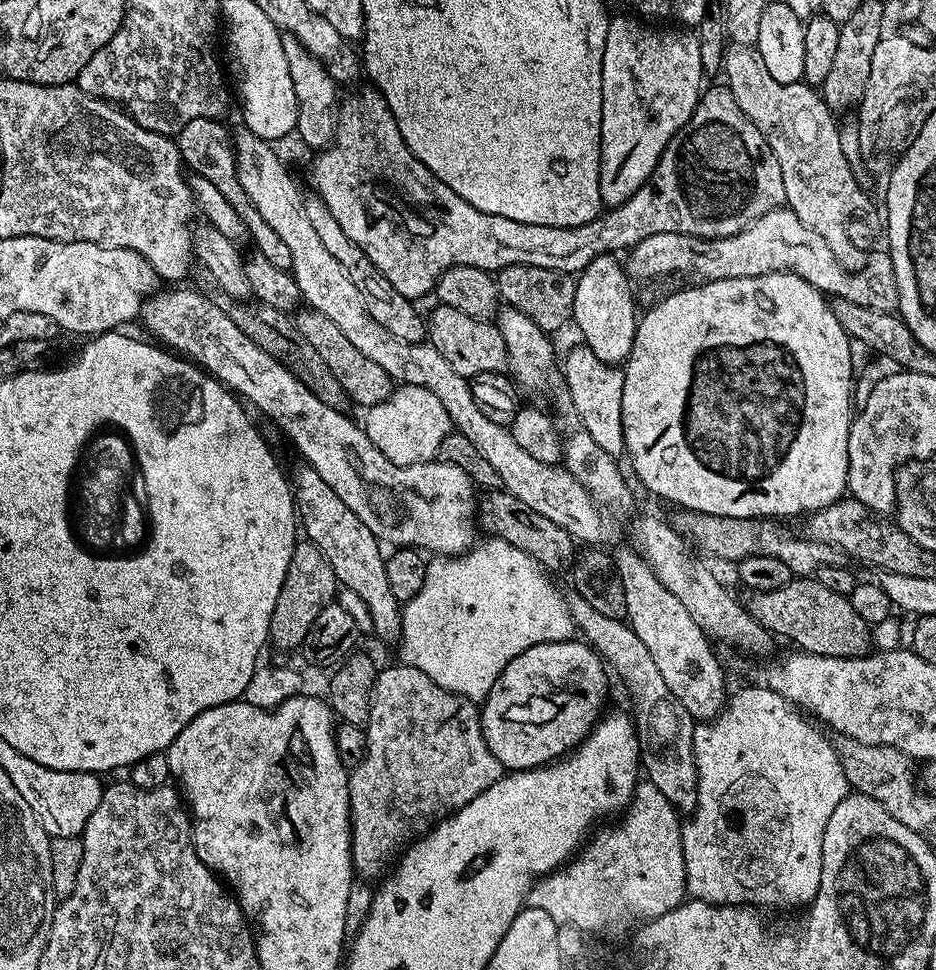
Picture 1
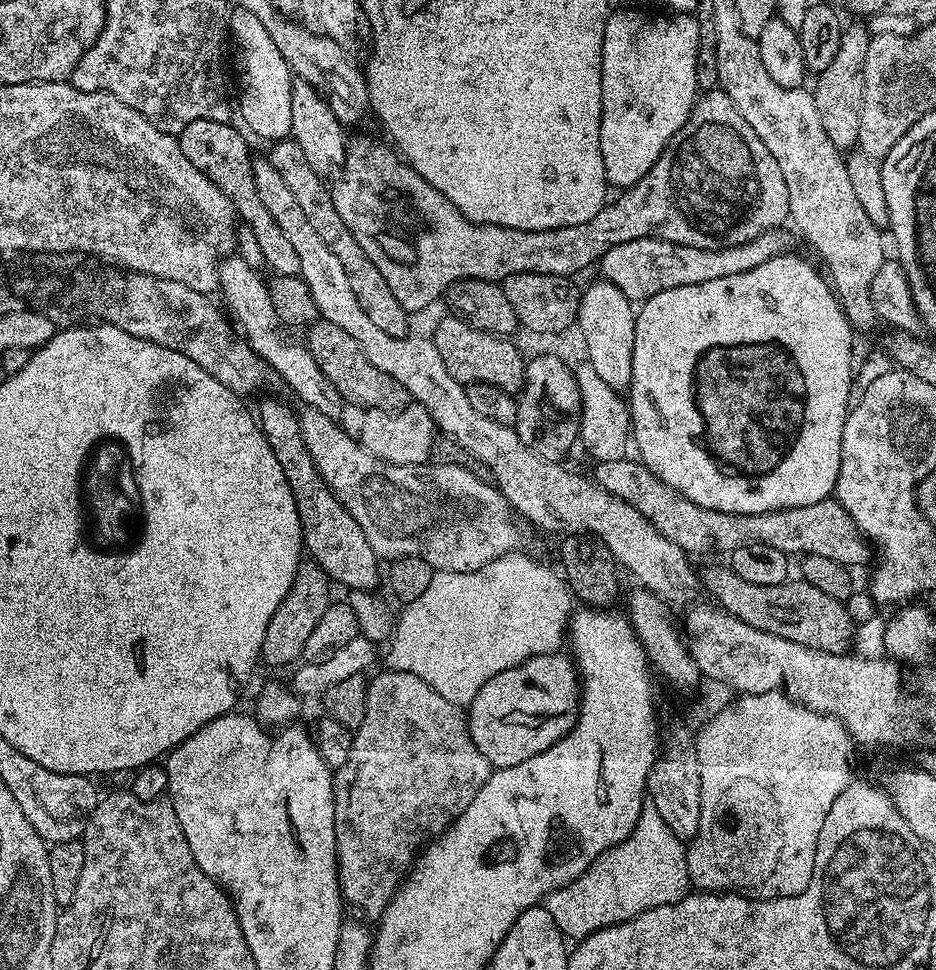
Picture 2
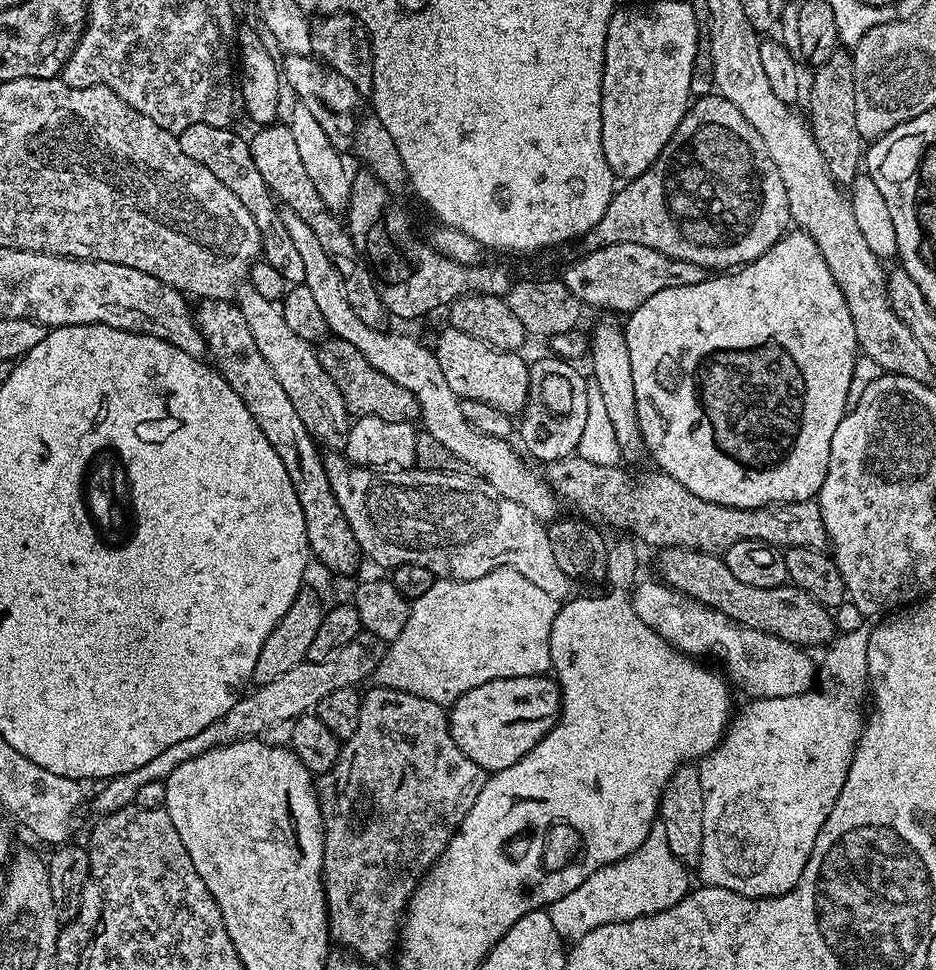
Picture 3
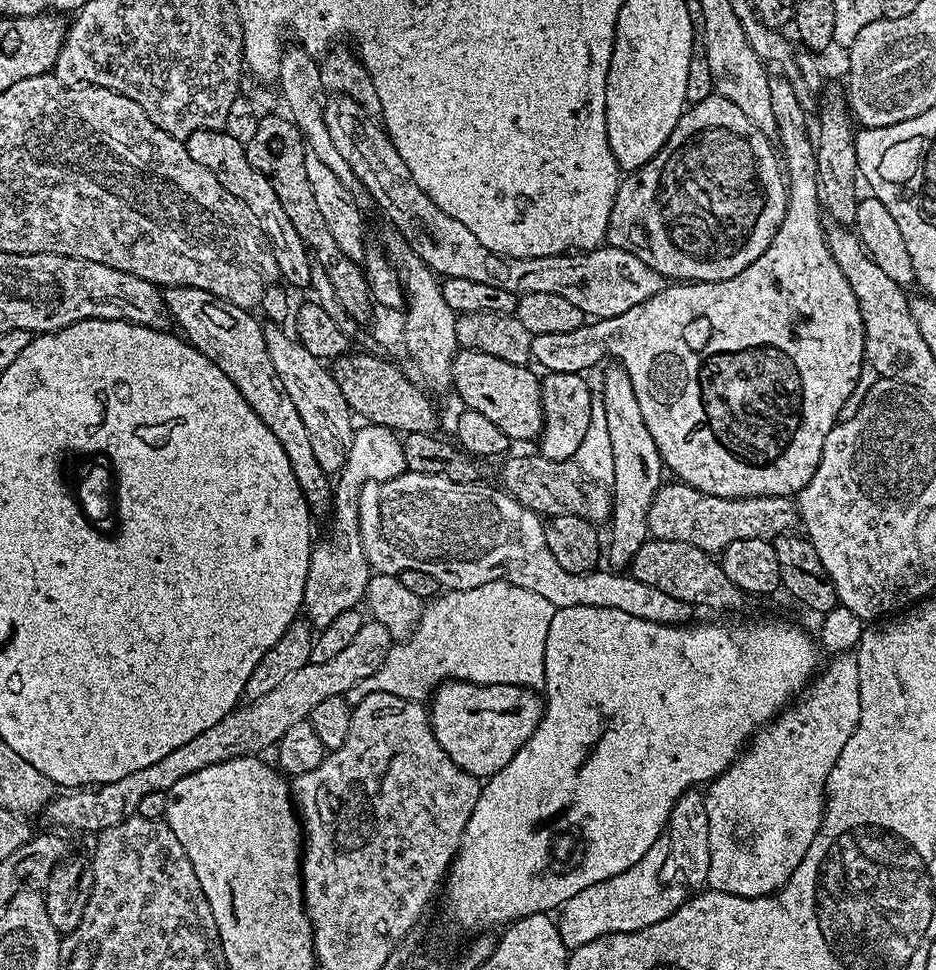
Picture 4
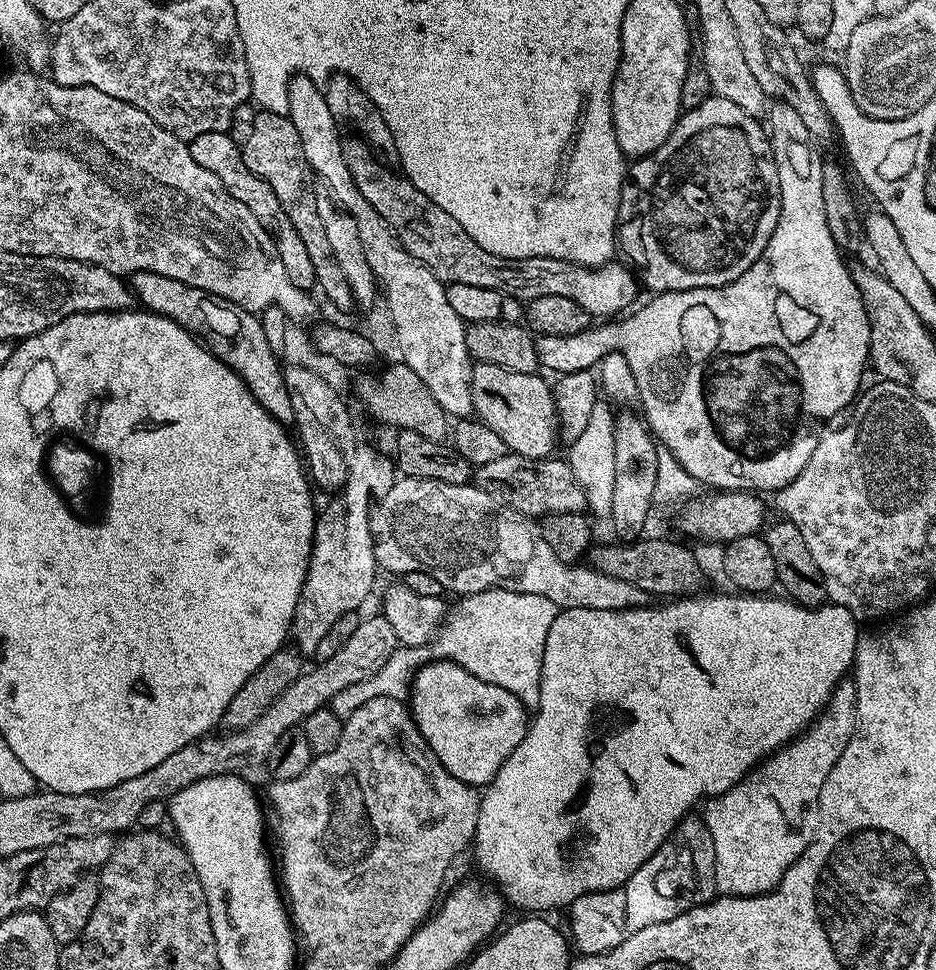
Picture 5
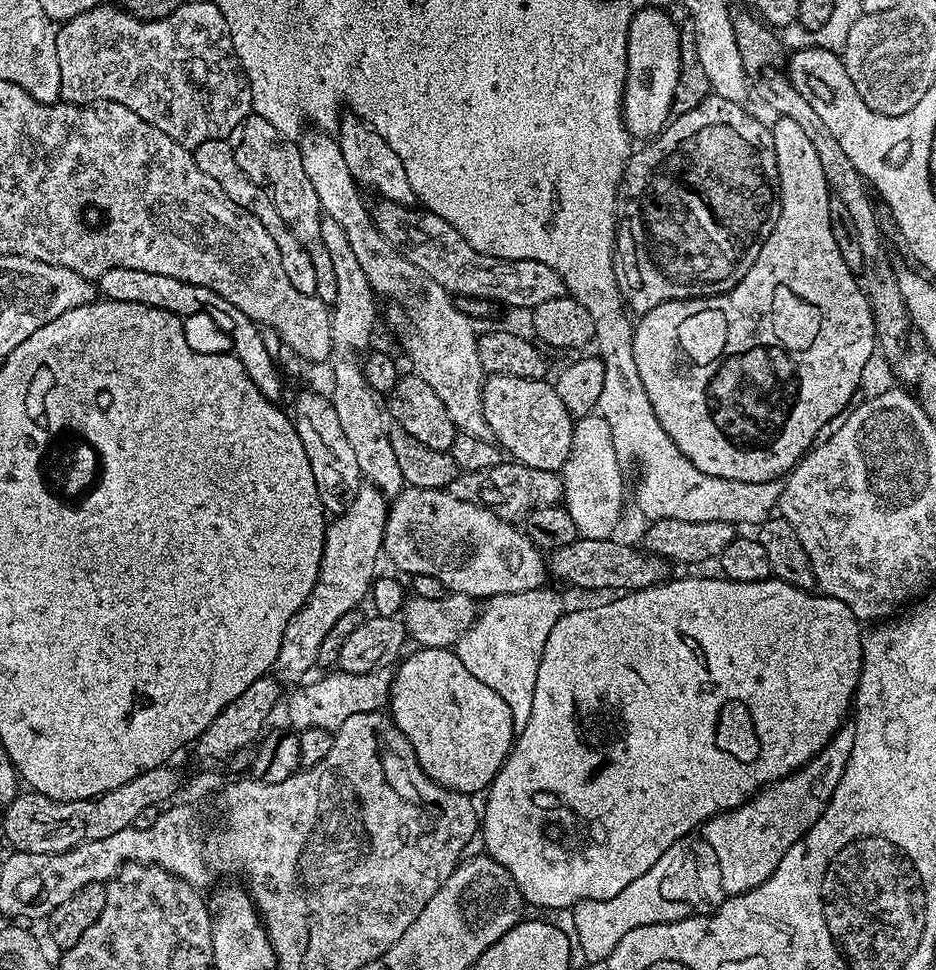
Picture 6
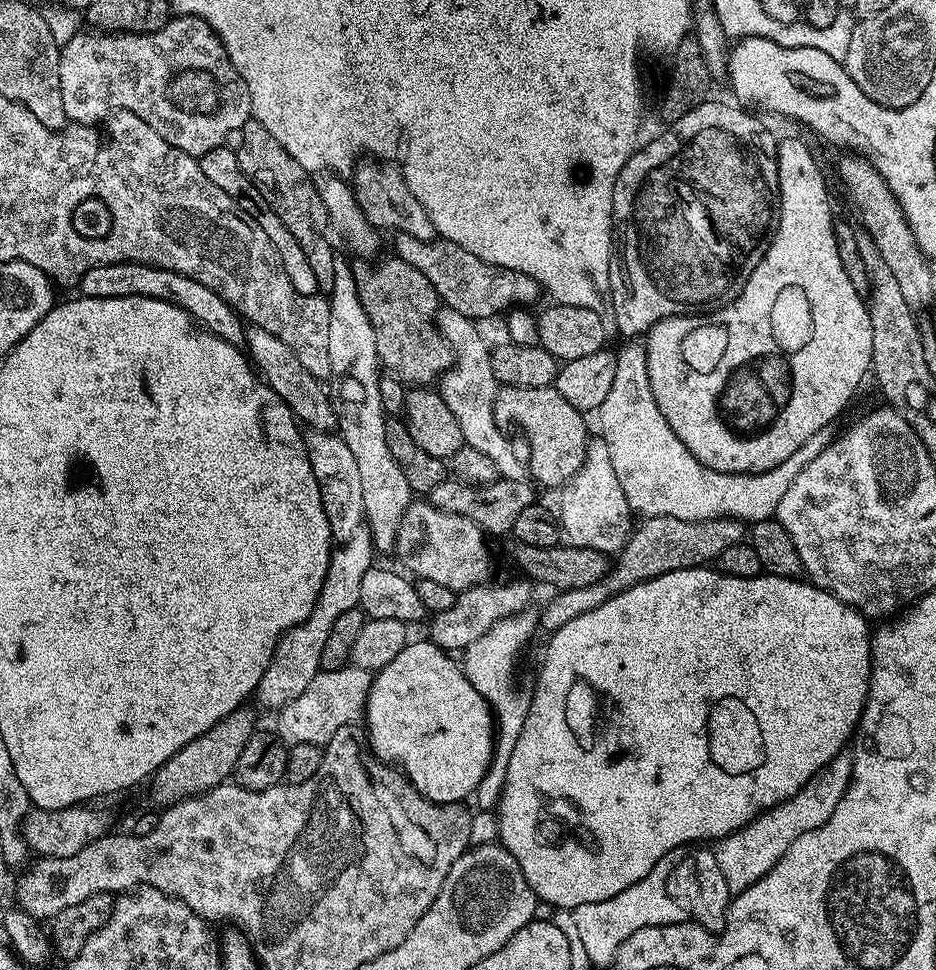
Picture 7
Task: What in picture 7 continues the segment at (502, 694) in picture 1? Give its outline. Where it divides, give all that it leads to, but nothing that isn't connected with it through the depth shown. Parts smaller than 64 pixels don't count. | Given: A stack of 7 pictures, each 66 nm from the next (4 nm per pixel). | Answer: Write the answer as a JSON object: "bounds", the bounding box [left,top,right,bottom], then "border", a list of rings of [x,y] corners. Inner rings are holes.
{"bounds":[363,639,496,804],"border":[[[413,639],[396,655],[394,662],[390,662],[372,676],[372,688],[368,691],[368,702],[364,706],[363,715],[363,719],[368,720],[368,740],[366,736],[366,744],[370,752],[370,747],[372,747],[373,754],[380,759],[377,761],[388,766],[396,766],[396,763],[400,763],[401,769],[399,768],[399,771],[425,798],[432,800],[435,804],[458,804],[467,801],[467,796],[469,799],[475,793],[478,782],[482,782],[482,778],[492,761],[492,752],[496,749],[496,726],[492,715],[492,707],[486,702],[486,698],[482,698],[482,694],[478,694],[478,690],[474,690],[474,686],[468,675],[465,674],[463,667],[457,661],[455,664],[448,656],[451,655],[445,649],[433,644],[431,639]]]}

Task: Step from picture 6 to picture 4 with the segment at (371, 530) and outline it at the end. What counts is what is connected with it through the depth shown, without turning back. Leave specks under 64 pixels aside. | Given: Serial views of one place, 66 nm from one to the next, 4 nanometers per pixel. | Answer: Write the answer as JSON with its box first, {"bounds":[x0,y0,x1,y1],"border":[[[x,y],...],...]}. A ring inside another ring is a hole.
{"bounds":[302,423,406,630],"border":[[[365,423],[360,427],[352,433],[350,454],[346,454],[344,469],[340,471],[334,484],[334,495],[330,501],[332,529],[325,540],[317,539],[312,545],[302,612],[307,623],[316,630],[330,626],[330,622],[334,622],[338,614],[346,614],[346,610],[357,607],[364,598],[370,569],[368,559],[364,556],[358,522],[356,499],[360,497],[360,491],[366,484],[387,485],[390,478],[400,476],[406,471],[404,445],[397,433],[377,424]]]}

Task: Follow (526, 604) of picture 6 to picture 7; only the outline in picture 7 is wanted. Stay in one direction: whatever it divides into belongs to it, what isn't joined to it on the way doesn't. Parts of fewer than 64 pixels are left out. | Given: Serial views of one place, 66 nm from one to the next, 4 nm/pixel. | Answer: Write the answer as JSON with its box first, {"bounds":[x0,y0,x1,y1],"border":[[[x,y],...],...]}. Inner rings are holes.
{"bounds":[462,610,538,809],"border":[[[521,610],[512,613],[511,616],[503,616],[497,624],[490,626],[490,630],[486,630],[486,634],[482,634],[482,638],[478,638],[478,642],[474,642],[468,648],[463,649],[462,667],[466,675],[470,678],[470,682],[474,686],[474,690],[478,690],[478,694],[482,694],[482,698],[486,698],[486,702],[492,707],[492,715],[496,726],[496,749],[492,752],[492,761],[486,770],[486,774],[482,778],[482,782],[478,782],[474,793],[474,801],[480,808],[495,809],[500,802],[500,795],[504,789],[506,782],[506,769],[510,766],[510,753],[513,752],[514,746],[518,742],[518,734],[522,734],[522,726],[526,726],[526,714],[528,713],[529,697],[520,693],[520,688],[516,685],[516,667],[520,664],[520,655],[524,652],[524,647],[532,640],[532,635],[538,632],[538,620],[535,615],[531,616],[531,611]]]}

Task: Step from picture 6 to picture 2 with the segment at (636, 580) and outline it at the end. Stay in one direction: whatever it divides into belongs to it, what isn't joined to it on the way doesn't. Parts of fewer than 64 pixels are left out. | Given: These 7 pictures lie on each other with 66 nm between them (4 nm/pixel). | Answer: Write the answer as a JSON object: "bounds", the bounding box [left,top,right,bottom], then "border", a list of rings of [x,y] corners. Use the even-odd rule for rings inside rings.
{"bounds":[702,567,854,653],"border":[[[731,567],[708,568],[702,572],[702,588],[709,592],[711,599],[719,607],[728,612],[734,618],[746,622],[763,632],[774,634],[778,638],[786,638],[786,642],[798,642],[798,646],[806,646],[810,650],[822,650],[823,652],[847,653],[854,644],[854,621],[848,613],[847,603],[830,598],[825,591],[818,590],[810,582],[801,578],[790,578],[778,586],[754,586],[738,578],[738,574],[732,572]]]}

